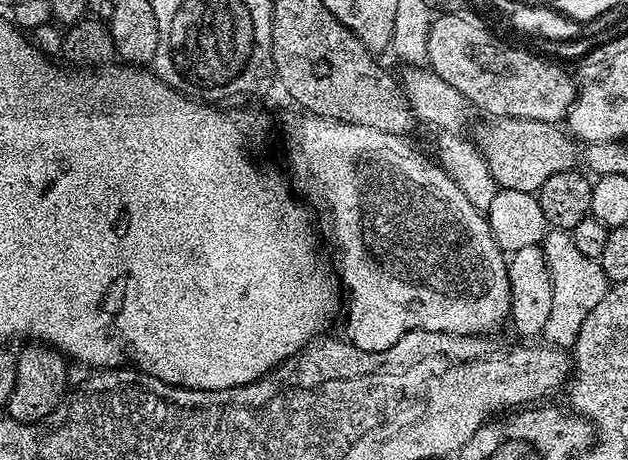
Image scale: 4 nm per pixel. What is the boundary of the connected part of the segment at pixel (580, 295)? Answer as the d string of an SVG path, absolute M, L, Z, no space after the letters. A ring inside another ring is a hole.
M549 229L543 238L541 250L546 256L547 270L550 272L551 300L549 319L546 320L543 339L557 348L570 348L575 345L582 322L593 310L595 304L608 293L610 283L601 270L600 264L580 250L569 231Z

